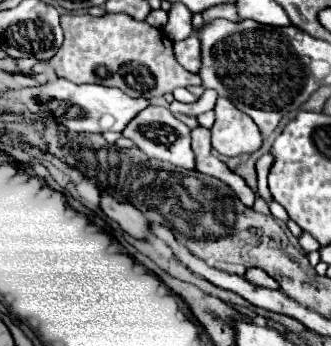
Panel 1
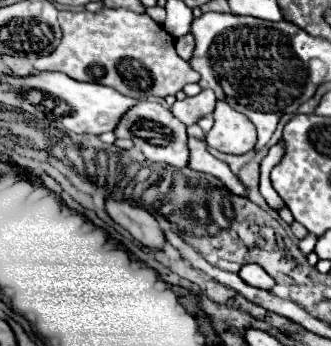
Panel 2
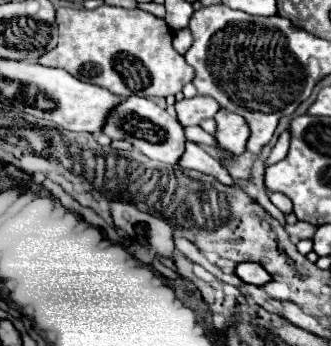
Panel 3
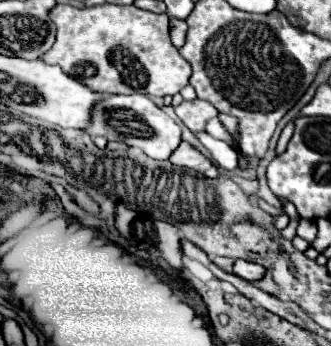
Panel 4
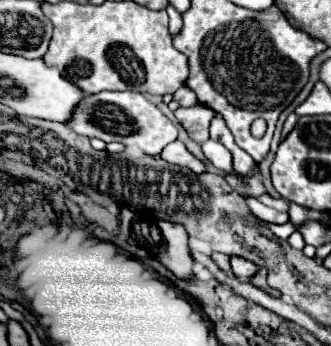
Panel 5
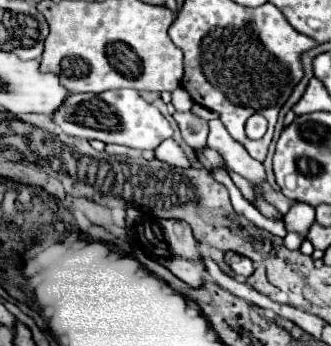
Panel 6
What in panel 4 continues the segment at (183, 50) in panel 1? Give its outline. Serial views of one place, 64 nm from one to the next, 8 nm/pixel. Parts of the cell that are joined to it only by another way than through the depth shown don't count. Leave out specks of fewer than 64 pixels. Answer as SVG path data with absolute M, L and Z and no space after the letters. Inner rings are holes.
M172 20L170 22L170 38L172 38L172 44L176 48L180 48L184 44L184 36L186 36L186 22L184 20Z

